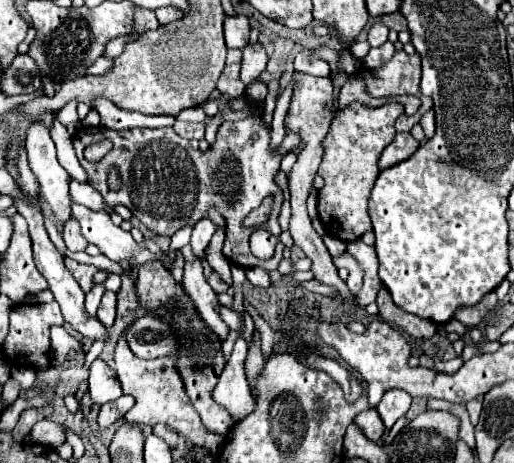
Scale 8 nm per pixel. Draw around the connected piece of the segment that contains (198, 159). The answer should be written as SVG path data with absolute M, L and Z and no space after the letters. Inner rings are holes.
M249 116L237 122L223 122L219 126L217 138L209 150L193 150L189 140L181 138L173 128L131 128L131 130L107 130L103 126L95 128L81 128L75 134L75 152L89 176L89 184L95 186L101 196L107 200L109 206L123 204L127 206L135 218L139 218L153 234L159 236L173 236L177 230L181 230L187 224L197 224L203 220L211 208L217 208L221 216L225 218L227 232L225 232L225 246L223 254L231 264L237 264L241 268L265 268L275 270L283 258L283 242L277 242L275 254L269 260L259 260L249 250L249 236L251 228L243 230L241 222L243 218L261 206L263 198L275 196L275 204L271 210L271 216L265 224L259 228L269 230L273 236L279 238L281 226L277 222L277 216L281 212L283 204L283 192L275 184L275 176L279 174L281 158L287 152L293 152L299 148L299 134L291 134L287 130L281 146L277 150L271 150L271 130L265 126L261 116ZM111 140L113 150L107 152L99 162L89 162L83 156L83 150L91 144ZM111 166L119 172L119 190L111 190L107 184L107 174Z

